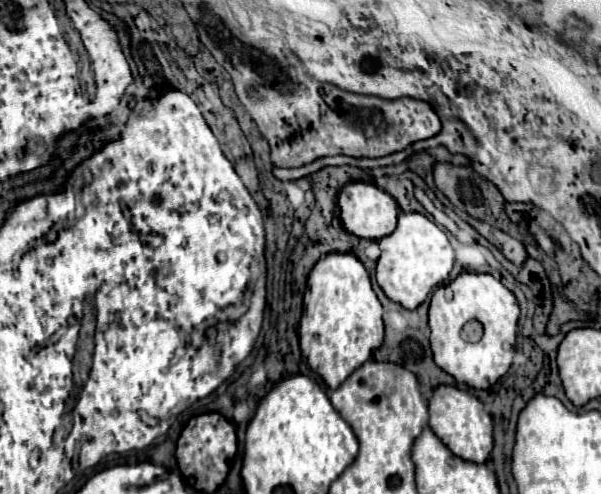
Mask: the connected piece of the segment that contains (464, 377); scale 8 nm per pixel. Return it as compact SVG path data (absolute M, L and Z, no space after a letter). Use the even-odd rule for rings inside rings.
M461 273L447 285L441 285L429 305L429 329L431 349L435 363L453 375L457 383L465 383L473 389L489 389L511 367L517 339L519 303L515 295L503 287L493 275L487 273ZM477 319L483 323L483 337L477 343L461 339L461 329L467 321Z

